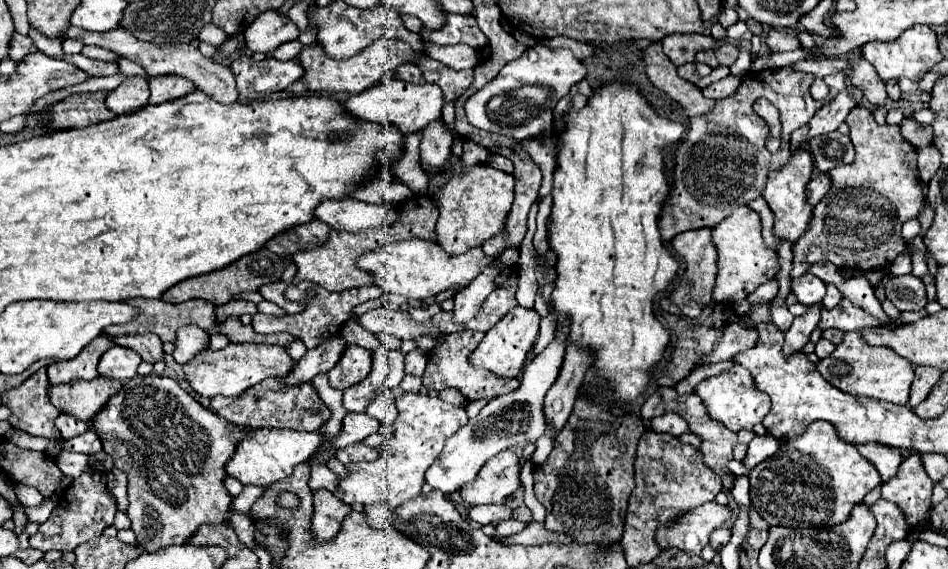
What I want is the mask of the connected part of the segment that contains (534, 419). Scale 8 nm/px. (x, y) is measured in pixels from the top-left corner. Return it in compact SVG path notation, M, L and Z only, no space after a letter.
M569 320L559 322L559 326L555 328L555 338L553 342L549 342L545 346L545 350L541 354L537 354L531 362L527 362L521 370L521 386L507 394L507 396L499 396L495 400L491 400L481 412L479 416L475 416L473 420L469 420L457 434L453 434L449 438L449 442L445 442L443 452L437 456L437 460L433 462L433 466L429 466L427 470L427 484L431 484L433 488L451 494L461 490L463 484L471 482L477 472L481 470L481 466L495 454L509 450L509 448L523 448L525 442L535 442L543 432L545 432L545 416L543 416L543 398L545 392L551 388L551 384L555 382L561 364L563 364L563 356L565 356L565 338L569 334Z

